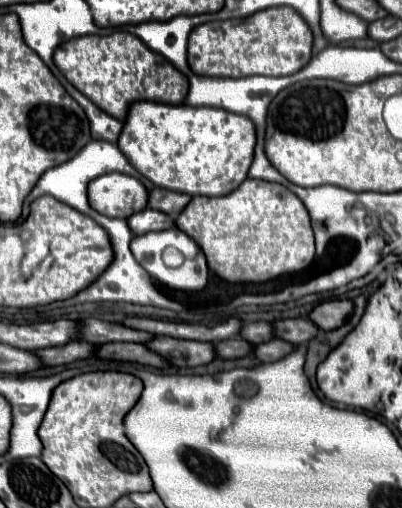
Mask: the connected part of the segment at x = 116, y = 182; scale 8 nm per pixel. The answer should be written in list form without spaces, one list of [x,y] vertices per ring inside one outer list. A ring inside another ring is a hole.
[[[108,173],[90,183],[88,199],[98,213],[128,219],[148,207],[148,189],[132,175]]]

